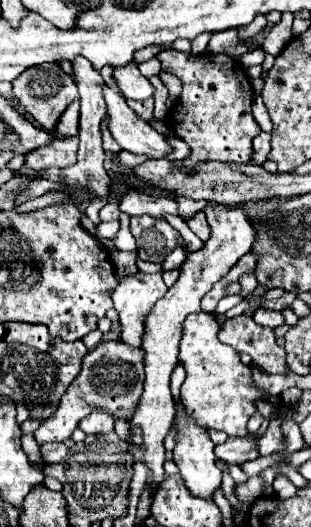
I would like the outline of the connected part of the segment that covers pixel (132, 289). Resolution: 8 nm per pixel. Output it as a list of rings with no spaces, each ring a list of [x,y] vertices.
[[[138,273],[134,277],[122,279],[122,283],[114,289],[112,301],[114,309],[120,315],[122,323],[122,339],[132,347],[142,345],[144,333],[144,319],[154,307],[154,303],[168,291],[166,283],[162,281],[160,273],[146,275]]]

